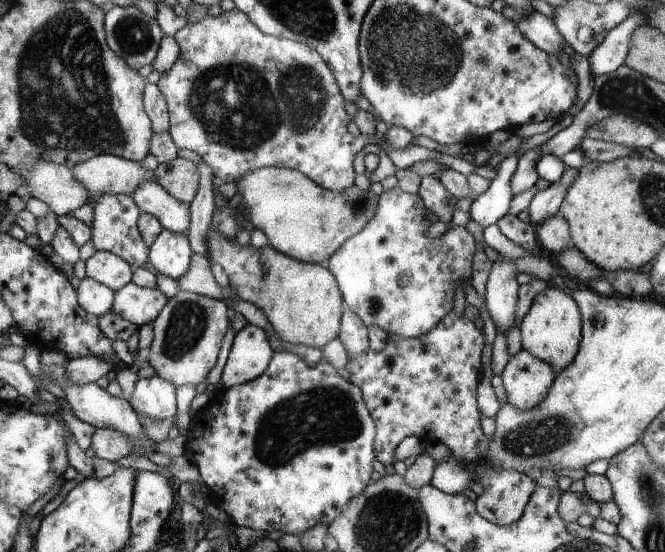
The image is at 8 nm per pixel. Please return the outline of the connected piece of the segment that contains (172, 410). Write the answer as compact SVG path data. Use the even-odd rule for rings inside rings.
M158 376L139 378L134 386L130 404L140 416L148 416L154 420L176 415L177 387Z

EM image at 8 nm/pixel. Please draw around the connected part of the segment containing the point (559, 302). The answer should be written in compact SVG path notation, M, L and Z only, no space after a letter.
M546 287L536 294L528 314L520 322L522 349L530 351L530 354L549 363L559 372L572 365L581 350L583 322L580 305L574 302L574 298L570 298L562 290Z

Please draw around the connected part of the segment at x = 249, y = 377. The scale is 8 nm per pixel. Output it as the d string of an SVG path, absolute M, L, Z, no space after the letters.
M248 323L234 335L219 384L227 389L253 381L269 368L274 353L264 329Z

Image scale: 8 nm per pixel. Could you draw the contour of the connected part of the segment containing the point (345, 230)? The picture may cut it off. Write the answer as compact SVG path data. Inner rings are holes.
M266 167L250 170L235 183L238 186L238 193L242 196L245 216L257 229L264 232L269 245L274 247L274 250L281 251L282 254L290 255L290 258L317 265L325 265L329 258L345 245L346 241L366 228L377 213L381 200L380 196L372 190L361 190L355 184L346 190L328 190L318 186L313 179L308 178L301 171L289 168Z

